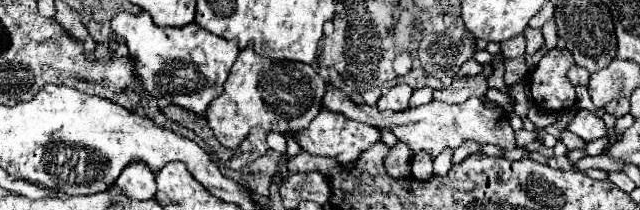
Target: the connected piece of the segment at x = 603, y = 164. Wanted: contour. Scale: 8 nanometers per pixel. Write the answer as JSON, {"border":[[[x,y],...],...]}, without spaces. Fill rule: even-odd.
{"border":[[[599,154],[599,156],[585,156],[585,158],[581,158],[579,162],[575,162],[573,164],[577,170],[581,170],[581,172],[585,172],[587,168],[599,168],[599,170],[621,170],[623,168],[623,162],[611,162],[611,158],[609,156],[603,156],[603,154]]]}

